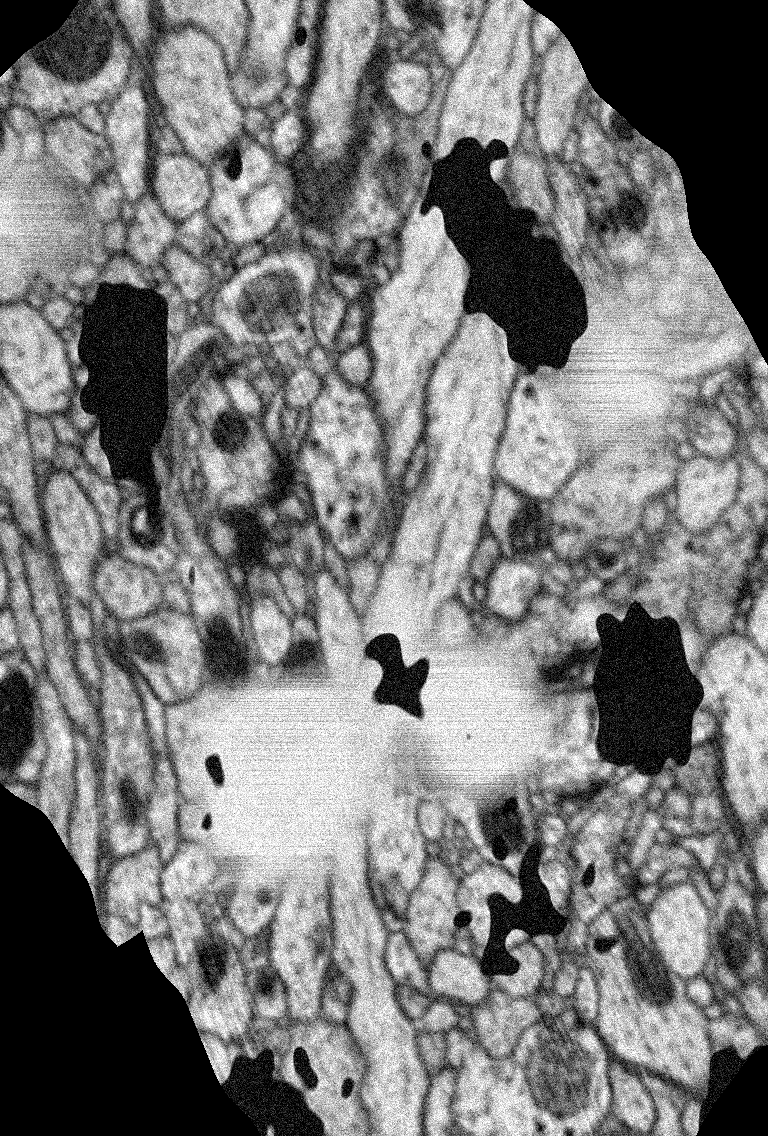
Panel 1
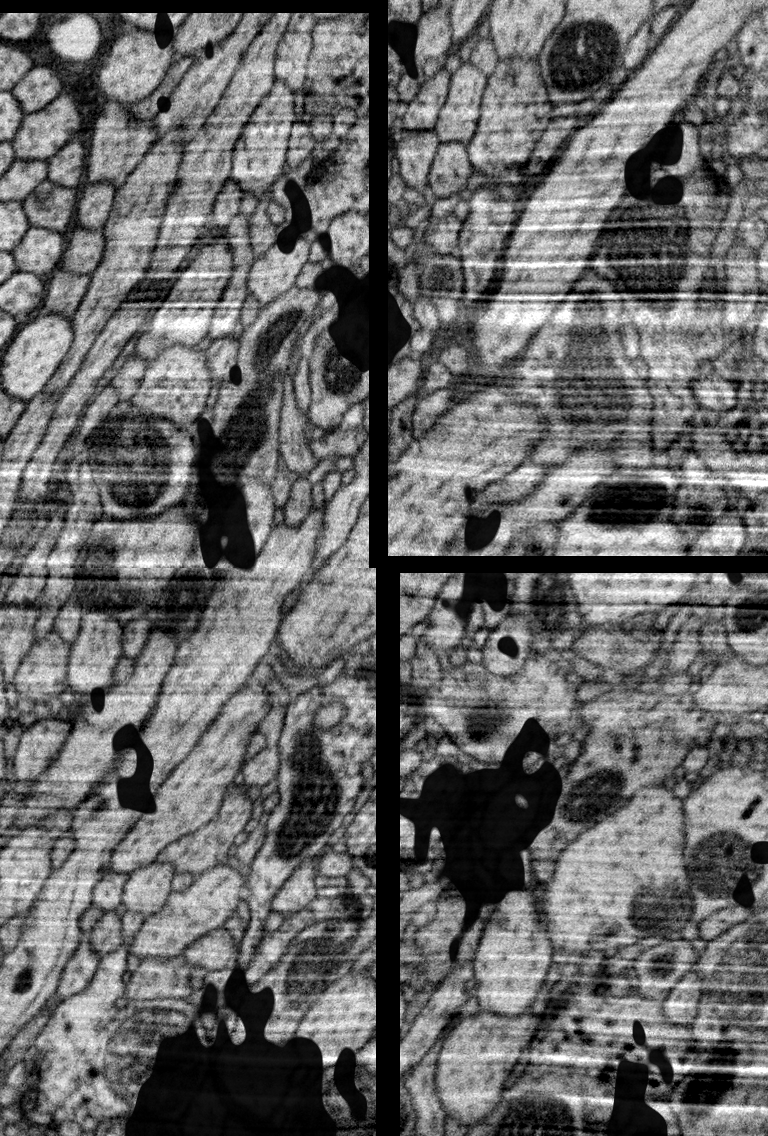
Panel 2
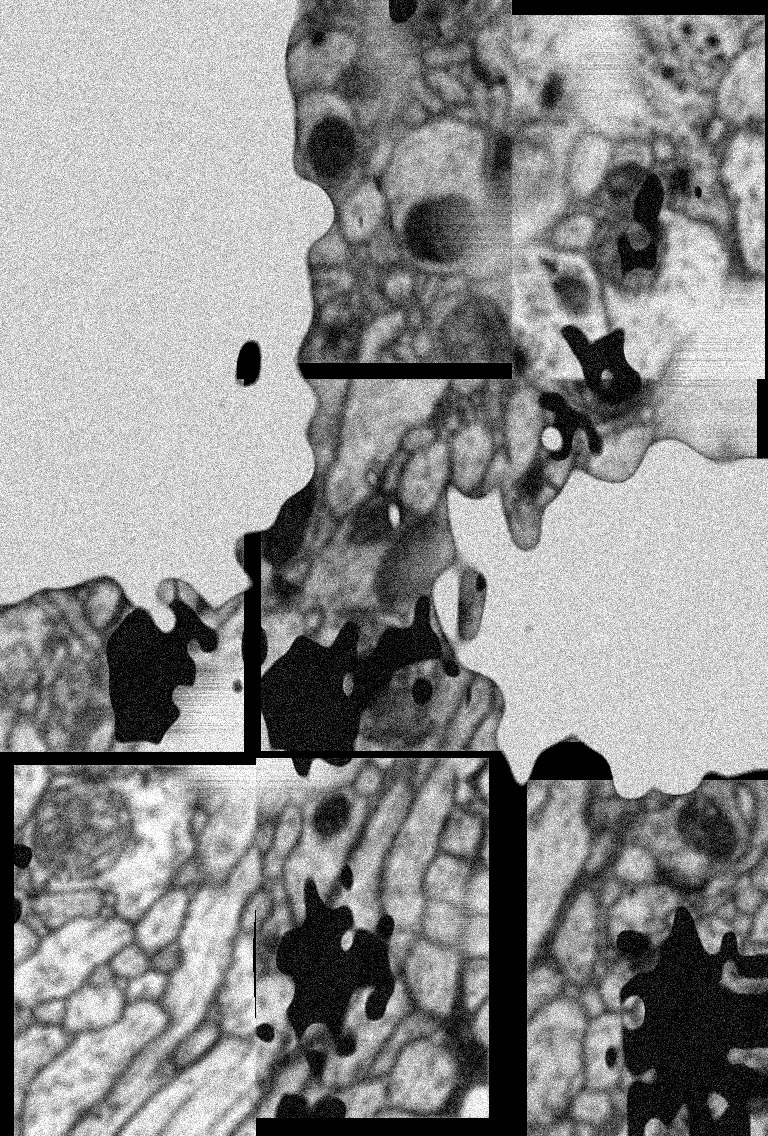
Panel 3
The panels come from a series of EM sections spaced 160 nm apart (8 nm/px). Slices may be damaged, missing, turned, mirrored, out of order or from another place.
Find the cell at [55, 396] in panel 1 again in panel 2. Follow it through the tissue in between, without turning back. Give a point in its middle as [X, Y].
[261, 154]

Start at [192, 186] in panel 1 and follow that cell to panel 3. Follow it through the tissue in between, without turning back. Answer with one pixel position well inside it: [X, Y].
[611, 1036]

